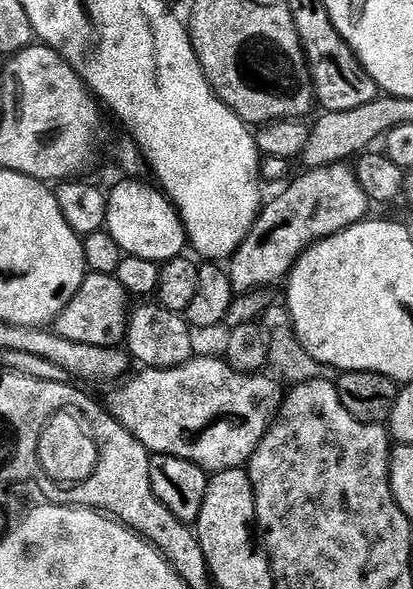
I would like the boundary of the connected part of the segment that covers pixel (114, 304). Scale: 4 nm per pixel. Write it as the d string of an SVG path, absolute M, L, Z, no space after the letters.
M89 274L68 308L56 318L54 330L56 334L82 345L120 347L128 337L128 297L130 298L130 291L115 275Z

